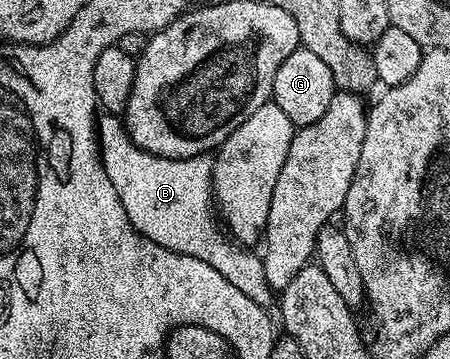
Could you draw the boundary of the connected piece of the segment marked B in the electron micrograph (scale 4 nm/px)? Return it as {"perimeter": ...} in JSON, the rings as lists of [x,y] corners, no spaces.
{"perimeter":[[[107,114],[104,117],[104,120],[102,117],[97,124],[103,168],[109,174],[109,182],[113,182],[113,190],[117,190],[117,198],[121,198],[121,206],[125,206],[125,214],[129,214],[129,222],[133,222],[135,229],[157,246],[165,246],[165,250],[173,250],[177,254],[189,254],[189,258],[201,258],[201,262],[213,266],[213,270],[217,270],[221,278],[225,278],[232,286],[237,286],[237,290],[241,290],[245,298],[253,298],[253,302],[267,306],[267,303],[273,300],[273,293],[265,278],[262,259],[256,253],[254,256],[250,247],[232,239],[217,219],[217,212],[213,207],[212,157],[204,154],[188,160],[170,160],[154,156],[141,150],[131,141],[118,115]]]}

